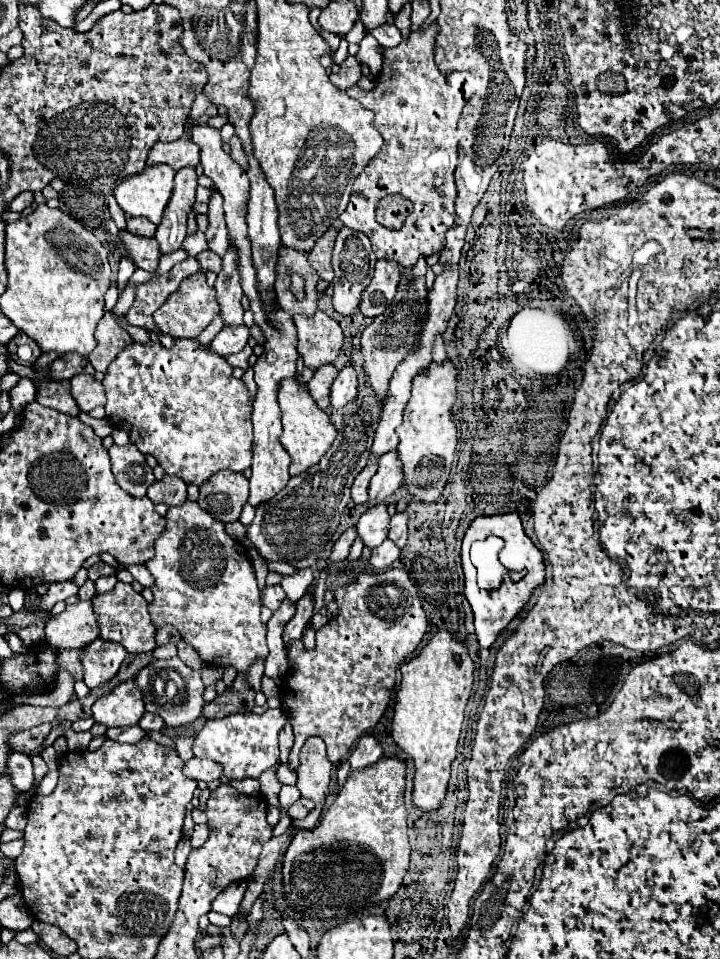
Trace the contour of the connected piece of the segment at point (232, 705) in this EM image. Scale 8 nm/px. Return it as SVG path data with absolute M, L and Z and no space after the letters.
M255 661L247 671L237 673L235 681L215 697L215 701L207 703L203 707L203 715L207 719L227 717L231 713L247 713L255 707L253 699L255 693L261 689L261 677L263 677L263 661Z

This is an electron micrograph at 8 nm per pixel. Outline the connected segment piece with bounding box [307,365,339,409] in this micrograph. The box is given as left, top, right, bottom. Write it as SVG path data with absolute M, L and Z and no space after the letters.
M323 365L321 369L317 369L317 373L311 377L311 381L307 383L311 397L317 401L317 405L321 409L329 409L329 391L331 391L331 383L337 377L337 369L333 365Z

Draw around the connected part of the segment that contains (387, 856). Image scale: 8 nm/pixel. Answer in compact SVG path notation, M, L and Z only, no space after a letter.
M381 757L375 765L369 765L367 769L361 769L361 771L351 771L349 777L347 777L347 783L341 787L337 799L333 801L333 805L327 809L327 813L323 815L319 827L315 829L299 829L293 839L291 839L291 845L285 853L285 861L283 861L283 887L285 887L285 897L287 897L287 903L289 907L313 917L313 919L349 919L349 917L357 917L361 915L367 907L383 901L383 899L389 899L391 895L397 893L405 873L407 873L407 867L409 867L409 841L407 841L407 809L405 809L405 801L403 801L403 793L405 793L405 763L399 761L397 757Z

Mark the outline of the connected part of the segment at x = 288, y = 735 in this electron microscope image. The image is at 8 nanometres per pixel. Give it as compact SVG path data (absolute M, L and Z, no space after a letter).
M287 723L281 733L279 733L279 751L281 751L281 763L287 763L287 757L289 757L289 751L293 747L293 729L291 725Z

